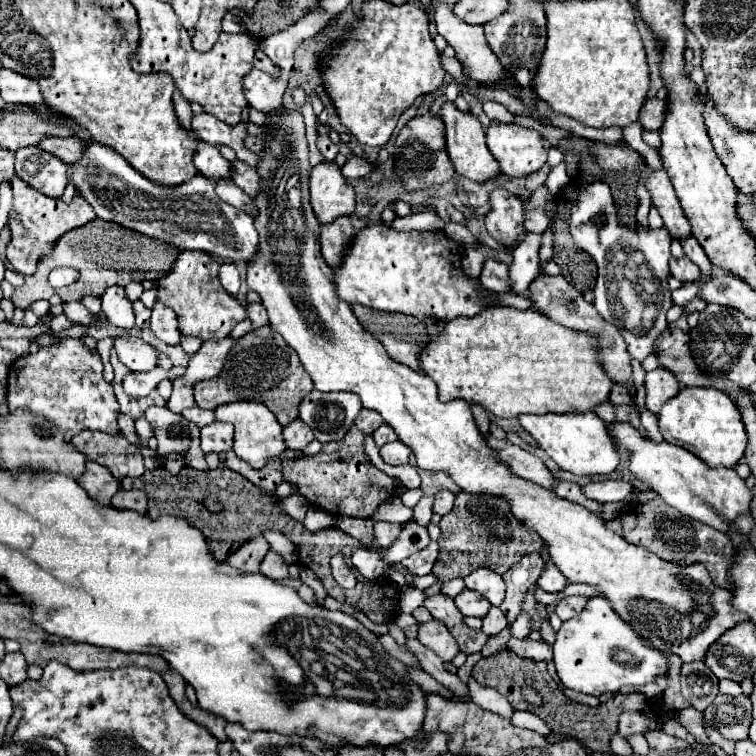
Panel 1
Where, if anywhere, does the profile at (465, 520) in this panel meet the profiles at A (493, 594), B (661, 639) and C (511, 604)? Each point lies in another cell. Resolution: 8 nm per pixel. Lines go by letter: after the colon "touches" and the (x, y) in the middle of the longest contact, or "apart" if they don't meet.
A: touches (483, 566)
B: touches (510, 508)
C: touches (521, 558)

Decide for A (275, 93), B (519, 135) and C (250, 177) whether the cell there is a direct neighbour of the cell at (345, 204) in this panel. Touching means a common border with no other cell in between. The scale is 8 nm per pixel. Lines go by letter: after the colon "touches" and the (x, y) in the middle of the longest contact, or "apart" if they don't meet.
A: apart
B: apart
C: apart

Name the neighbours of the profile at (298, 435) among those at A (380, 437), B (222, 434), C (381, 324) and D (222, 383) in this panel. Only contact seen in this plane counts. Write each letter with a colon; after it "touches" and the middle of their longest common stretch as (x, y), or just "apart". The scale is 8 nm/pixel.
A: apart
B: apart
C: apart
D: touches (289, 422)

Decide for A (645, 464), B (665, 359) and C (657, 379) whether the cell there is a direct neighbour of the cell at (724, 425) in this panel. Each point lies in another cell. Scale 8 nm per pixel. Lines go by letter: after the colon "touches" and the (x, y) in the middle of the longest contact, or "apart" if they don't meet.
A: touches (697, 456)
B: touches (699, 386)
C: touches (668, 401)

